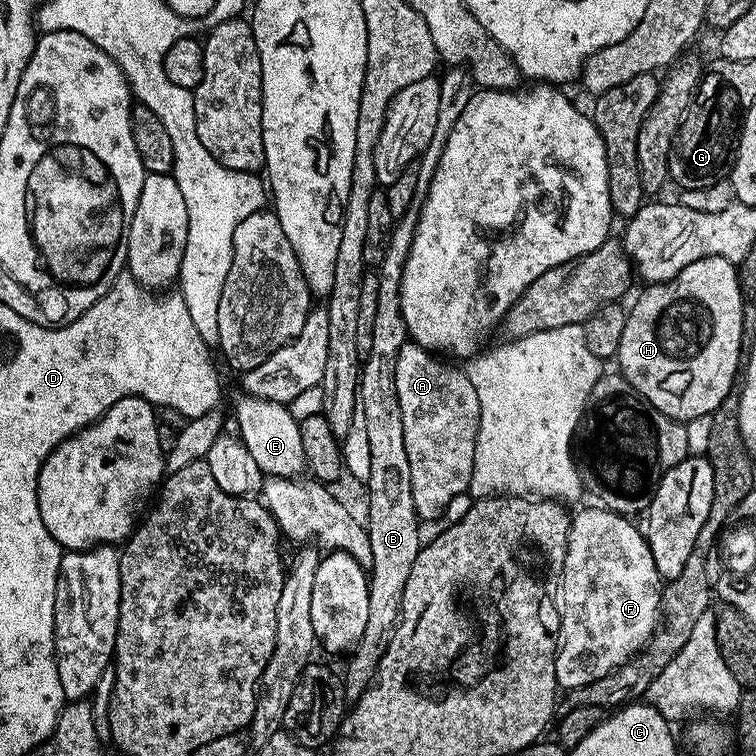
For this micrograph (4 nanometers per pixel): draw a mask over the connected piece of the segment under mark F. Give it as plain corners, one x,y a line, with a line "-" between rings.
595,506
596,508
584,508
580,513
573,515
570,520
570,534
566,542
566,562
563,576
560,578
558,603
560,610
560,635
556,645
556,682
561,689
569,690
586,686
587,683
599,680
604,675
612,673
622,666
624,661
635,656
641,649
648,647
648,641
652,639
657,624
661,621
660,599
662,581
658,574
658,566
654,566
654,554
650,554
650,546
645,533
635,528
633,521
626,516
620,516
609,508

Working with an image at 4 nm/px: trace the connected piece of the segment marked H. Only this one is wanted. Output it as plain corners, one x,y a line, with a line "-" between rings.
707,256
690,266
686,266
686,270
682,270
673,280
667,280
665,284
649,284
643,290
645,292
633,304
630,304
628,308
626,330
622,330
622,342
616,351
615,359
617,361
620,360
620,365
618,365
620,375
627,378
630,386
634,386
634,390
638,390
640,396
647,398
653,406
658,410
662,410
662,414
666,414
670,418
681,422
693,422
692,420
698,419
699,416
704,416
704,418
711,417
721,402
733,392
735,384
732,383
735,380
737,383
738,373
742,368
742,352
740,356
740,347
744,344
746,333
743,322
744,295
740,289
740,274
737,265
733,261
721,256

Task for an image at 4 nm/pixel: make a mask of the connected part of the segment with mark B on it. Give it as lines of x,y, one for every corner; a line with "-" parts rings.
408,218
401,219
391,231
386,258
382,258
376,272
378,306
374,313
374,335
370,338
370,350
363,357
360,370
358,412
362,417
362,424
364,420
363,443
370,446
370,476
366,481
366,527
370,538
372,566
368,577
370,610
366,617
366,630
362,630
362,638
347,657
348,669
342,672
344,699
348,702
359,700
372,683
372,677
376,675
379,660
384,657
388,640
396,629
396,620
402,606
402,590
406,590
406,578
410,578
414,558
418,558
422,547
422,521
414,510
414,494
410,494
410,462
406,458
406,446
402,438
402,406
398,406
396,389
398,350
402,350
402,346
410,340
400,309
400,283
404,277
406,258
410,254
413,231
413,221

